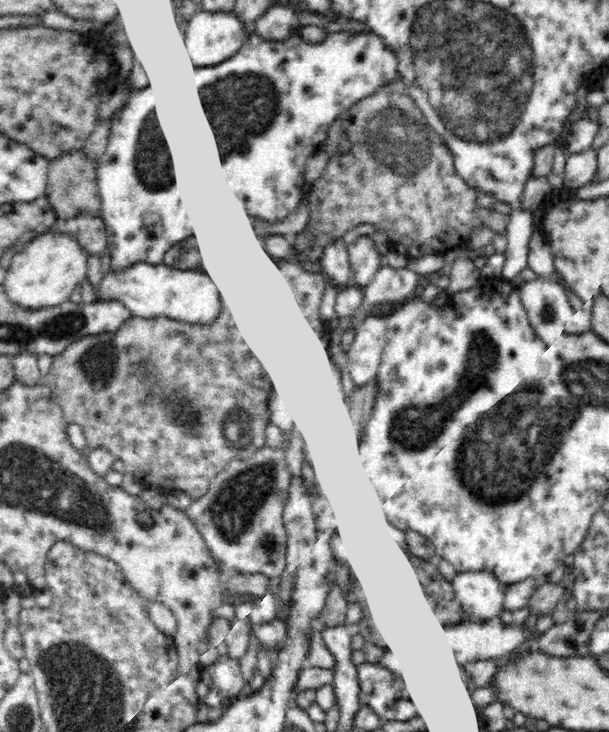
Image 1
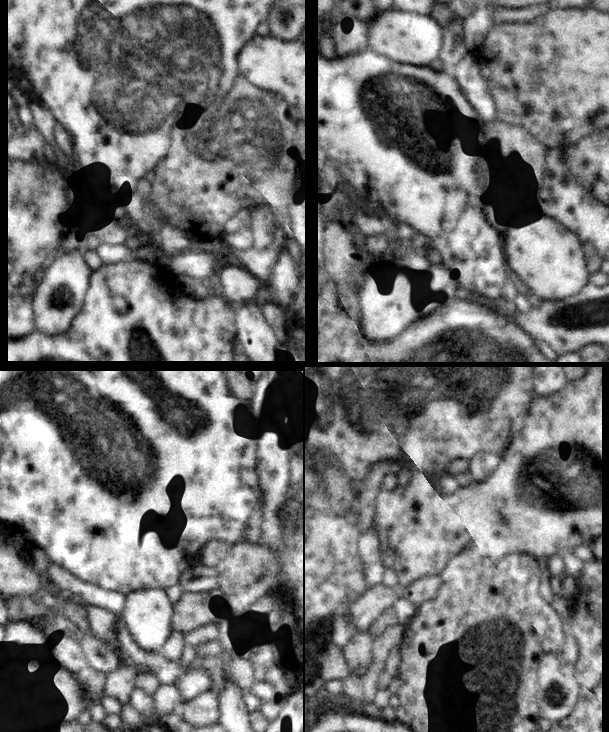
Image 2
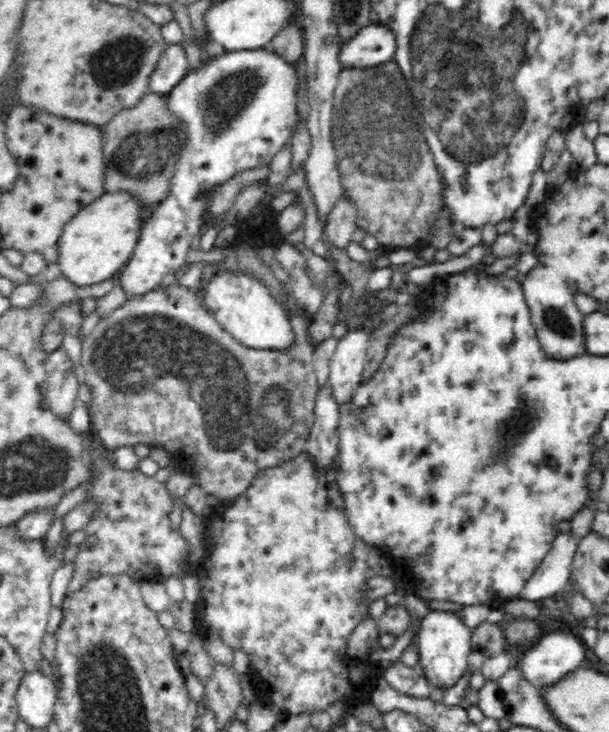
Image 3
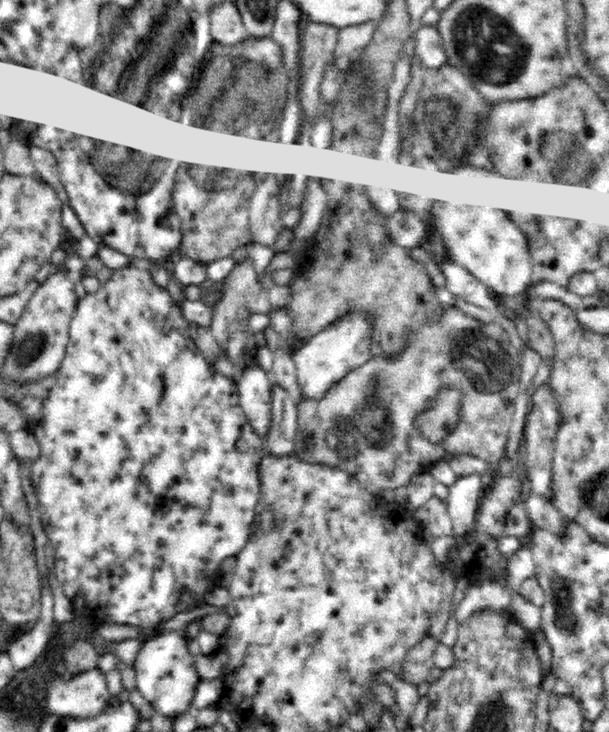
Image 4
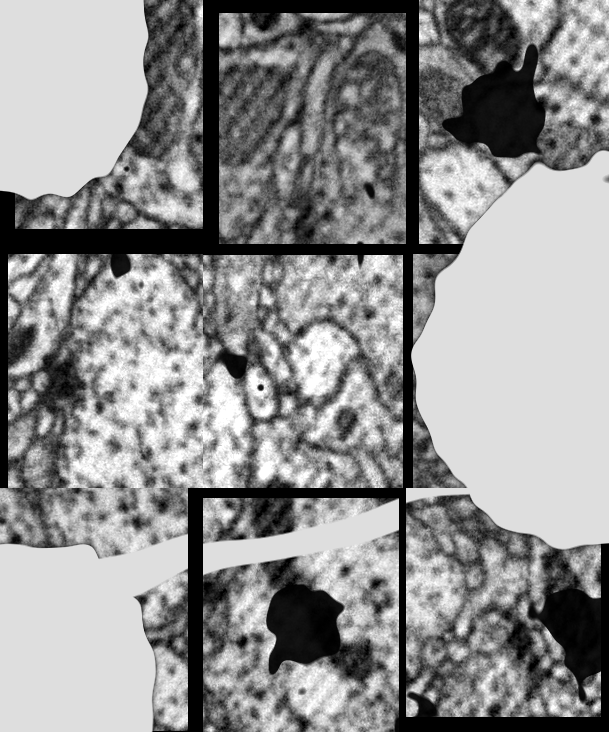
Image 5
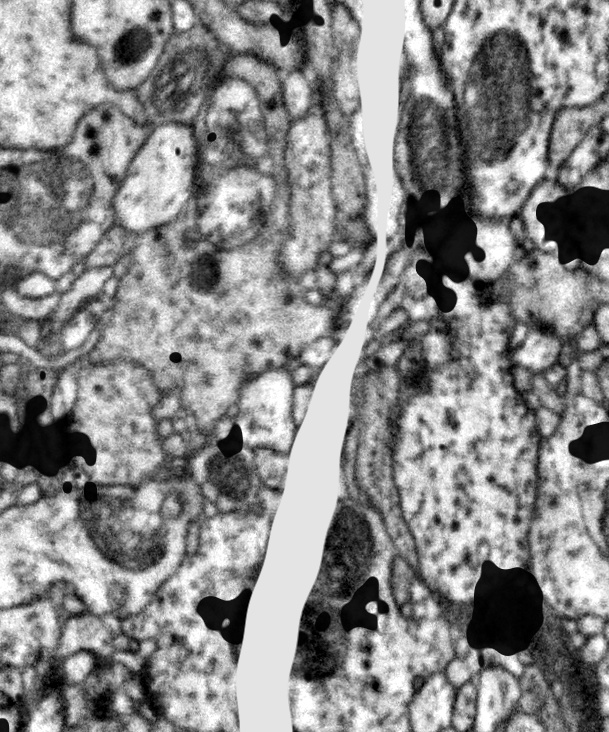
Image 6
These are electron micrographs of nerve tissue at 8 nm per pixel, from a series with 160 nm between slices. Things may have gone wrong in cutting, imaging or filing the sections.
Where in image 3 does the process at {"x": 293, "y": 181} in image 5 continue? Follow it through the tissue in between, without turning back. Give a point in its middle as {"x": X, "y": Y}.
{"x": 342, "y": 224}

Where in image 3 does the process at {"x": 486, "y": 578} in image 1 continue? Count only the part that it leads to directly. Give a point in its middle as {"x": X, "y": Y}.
{"x": 444, "y": 639}

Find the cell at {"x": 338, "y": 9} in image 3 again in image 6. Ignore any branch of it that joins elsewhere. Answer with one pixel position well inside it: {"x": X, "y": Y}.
{"x": 351, "y": 53}

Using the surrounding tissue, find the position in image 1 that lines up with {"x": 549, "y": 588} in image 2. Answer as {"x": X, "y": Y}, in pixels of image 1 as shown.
{"x": 39, "y": 588}

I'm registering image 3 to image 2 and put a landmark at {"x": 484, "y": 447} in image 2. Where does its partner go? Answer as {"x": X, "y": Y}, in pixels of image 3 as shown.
{"x": 127, "y": 433}

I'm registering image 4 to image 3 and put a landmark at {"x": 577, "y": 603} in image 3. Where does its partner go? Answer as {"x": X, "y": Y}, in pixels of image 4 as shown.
{"x": 26, "y": 625}

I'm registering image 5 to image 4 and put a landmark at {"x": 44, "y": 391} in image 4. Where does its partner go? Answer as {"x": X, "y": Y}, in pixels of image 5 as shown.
{"x": 49, "y": 366}

